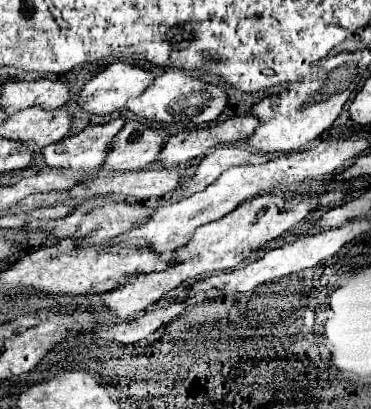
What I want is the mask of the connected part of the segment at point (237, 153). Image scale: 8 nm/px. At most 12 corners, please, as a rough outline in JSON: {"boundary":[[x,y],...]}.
{"boundary":[[216,145],[182,185],[190,197],[214,183],[234,165],[266,163],[236,145]]}

